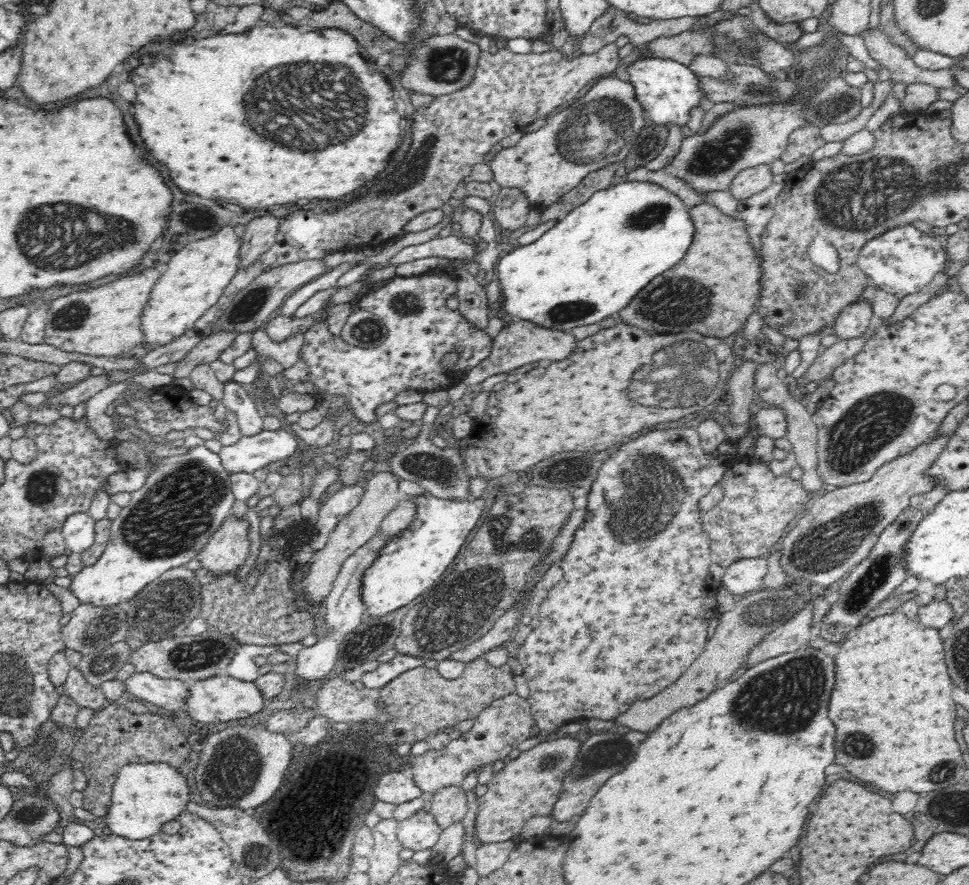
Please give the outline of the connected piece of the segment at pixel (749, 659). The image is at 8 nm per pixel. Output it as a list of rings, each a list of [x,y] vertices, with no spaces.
[[[811,601],[802,607],[791,619],[767,634],[743,658],[742,668],[753,667],[769,658],[798,650],[810,641],[813,606]]]

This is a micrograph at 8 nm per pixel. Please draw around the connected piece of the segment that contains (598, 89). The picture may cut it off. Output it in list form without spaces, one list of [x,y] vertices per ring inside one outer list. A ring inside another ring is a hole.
[[[606,76],[568,109],[546,119],[539,130],[526,133],[512,147],[503,148],[489,163],[501,188],[519,188],[533,208],[553,205],[589,172],[620,162],[647,121],[629,81]]]

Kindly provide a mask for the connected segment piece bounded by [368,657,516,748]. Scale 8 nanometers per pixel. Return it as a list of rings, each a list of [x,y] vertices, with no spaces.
[[[483,657],[466,663],[464,672],[455,680],[445,679],[436,667],[420,665],[405,670],[378,689],[389,721],[378,726],[378,732],[368,740],[368,746],[413,744],[442,730],[450,731],[462,720],[474,720],[491,702],[515,692],[514,676],[508,665],[494,667]]]

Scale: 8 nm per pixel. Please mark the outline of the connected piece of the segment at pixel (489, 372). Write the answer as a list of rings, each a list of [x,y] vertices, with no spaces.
[[[516,319],[505,324],[493,339],[490,356],[484,358],[478,366],[468,370],[460,381],[467,386],[472,386],[472,384],[484,382],[489,376],[510,372],[510,370],[520,368],[520,366],[530,364],[530,362],[548,364],[551,361],[564,360],[572,352],[572,348],[575,348],[574,344],[577,342],[578,340],[574,338],[572,332],[548,329],[538,324]]]

